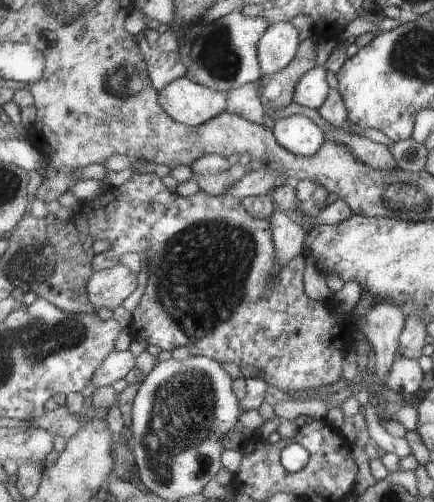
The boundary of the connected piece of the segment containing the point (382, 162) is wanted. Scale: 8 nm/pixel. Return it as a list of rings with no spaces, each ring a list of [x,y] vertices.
[[[334,127],[333,130],[325,133],[327,140],[343,142],[359,161],[365,162],[372,168],[395,172],[400,167],[397,158],[383,144],[376,143],[364,136],[349,135],[342,129]]]

